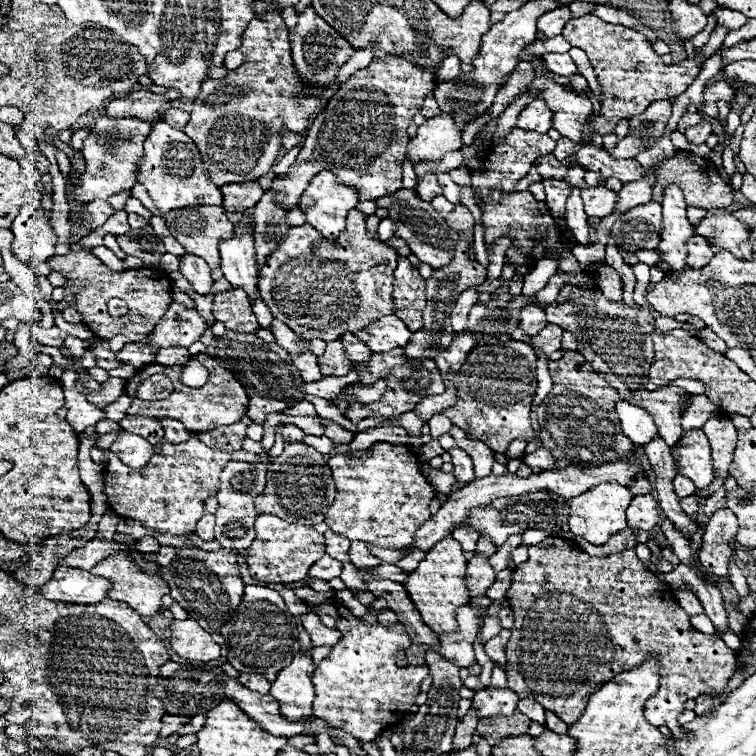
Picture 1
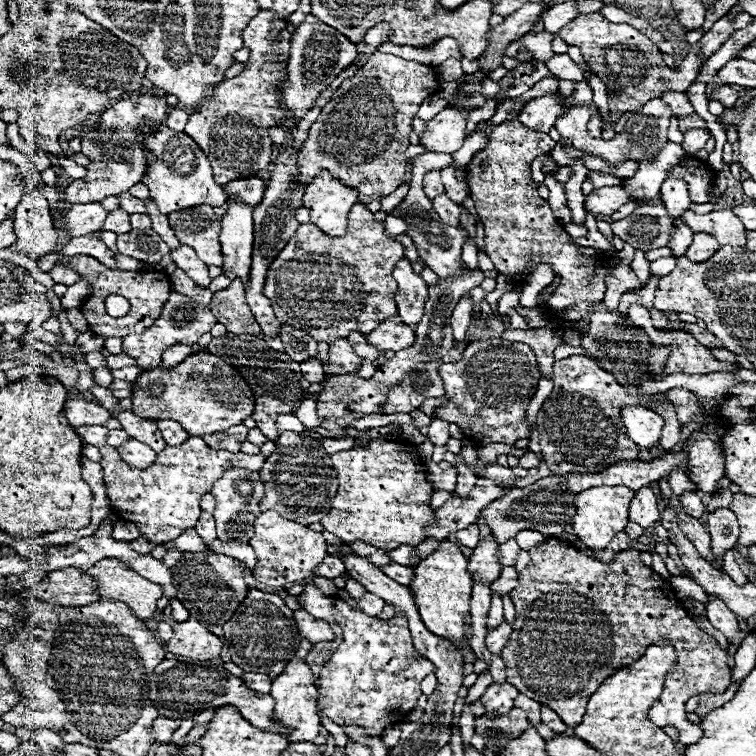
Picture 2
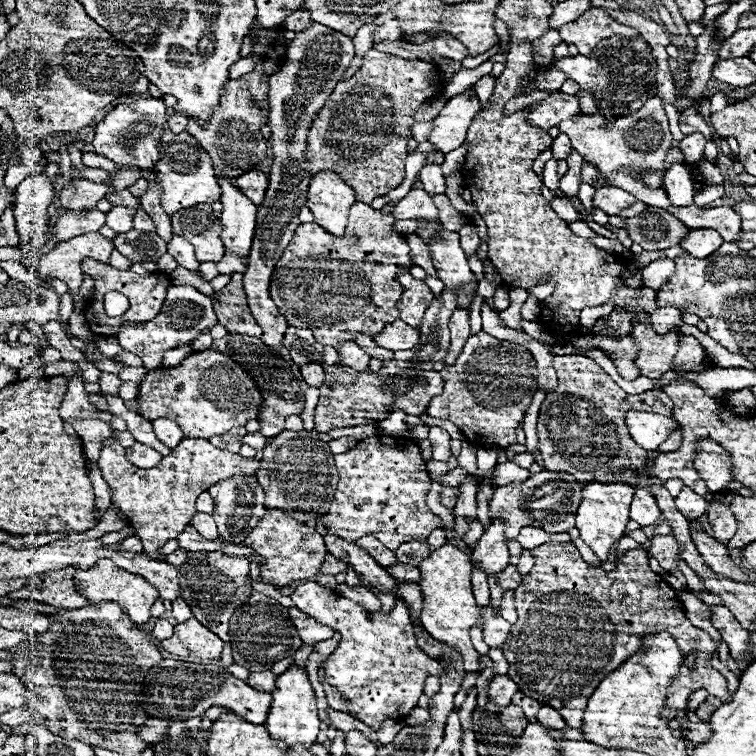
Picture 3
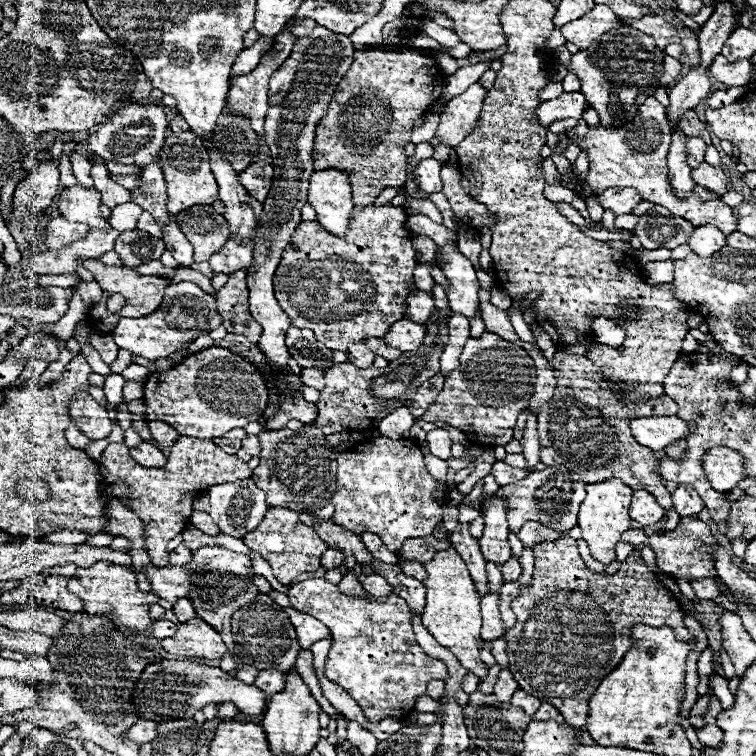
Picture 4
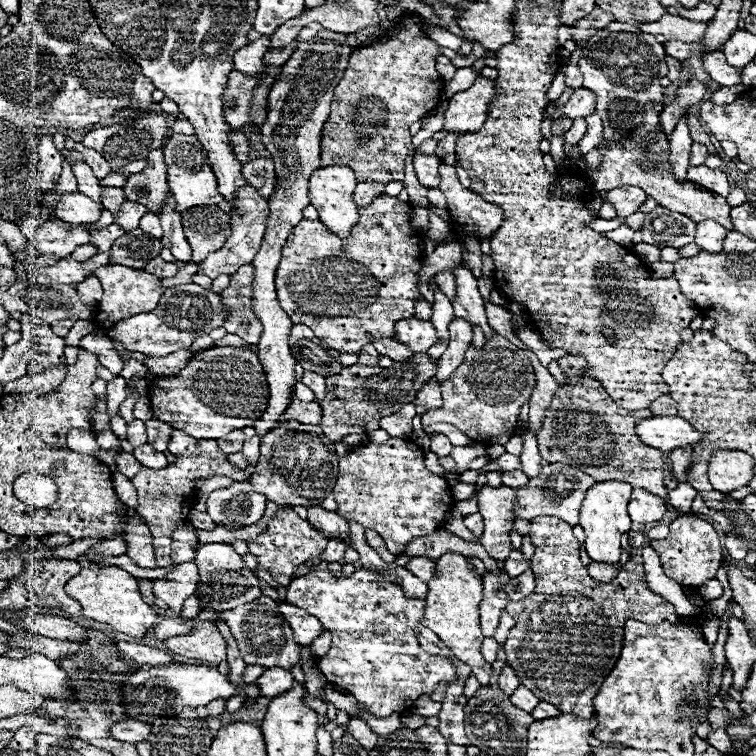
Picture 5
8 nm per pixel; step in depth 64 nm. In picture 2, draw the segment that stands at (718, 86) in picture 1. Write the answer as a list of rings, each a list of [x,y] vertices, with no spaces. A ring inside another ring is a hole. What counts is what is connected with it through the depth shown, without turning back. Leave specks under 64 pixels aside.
[[[721,85],[709,95],[709,100],[720,101],[725,107],[731,108],[736,103],[738,97],[739,92],[732,89],[729,85]]]

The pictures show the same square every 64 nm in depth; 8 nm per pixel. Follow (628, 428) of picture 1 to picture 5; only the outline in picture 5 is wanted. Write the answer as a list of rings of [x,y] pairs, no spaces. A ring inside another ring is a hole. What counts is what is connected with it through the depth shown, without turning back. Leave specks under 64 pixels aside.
[[[654,416],[644,418],[636,424],[638,438],[656,450],[670,452],[674,448],[696,444],[700,442],[700,432],[692,428],[690,422],[686,422],[680,416]]]

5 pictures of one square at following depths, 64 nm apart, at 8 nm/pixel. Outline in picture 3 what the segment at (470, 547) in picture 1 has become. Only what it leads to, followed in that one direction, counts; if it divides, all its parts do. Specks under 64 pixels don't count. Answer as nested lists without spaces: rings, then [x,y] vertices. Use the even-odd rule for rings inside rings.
[[[470,522],[470,528],[468,528],[468,532],[464,534],[464,542],[468,544],[468,546],[474,546],[478,540],[480,540],[480,536],[484,534],[484,528],[482,528],[482,524],[480,522]]]

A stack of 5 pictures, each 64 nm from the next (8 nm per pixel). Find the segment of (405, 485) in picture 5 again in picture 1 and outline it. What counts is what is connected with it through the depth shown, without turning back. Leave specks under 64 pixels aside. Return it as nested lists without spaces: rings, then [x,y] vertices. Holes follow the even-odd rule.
[[[386,442],[372,444],[368,458],[358,466],[348,466],[348,454],[335,454],[329,459],[336,498],[326,514],[330,530],[360,542],[398,550],[414,542],[414,532],[428,522],[428,506],[434,488],[420,474],[420,464],[412,448],[392,446]]]

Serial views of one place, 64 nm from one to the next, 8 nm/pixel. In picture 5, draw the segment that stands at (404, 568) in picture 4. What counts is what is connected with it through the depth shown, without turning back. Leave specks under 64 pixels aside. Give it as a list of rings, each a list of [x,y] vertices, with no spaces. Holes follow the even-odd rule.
[[[412,558],[408,564],[406,564],[406,570],[410,570],[414,576],[418,576],[422,582],[428,582],[430,576],[434,574],[434,560],[428,560],[428,558]]]

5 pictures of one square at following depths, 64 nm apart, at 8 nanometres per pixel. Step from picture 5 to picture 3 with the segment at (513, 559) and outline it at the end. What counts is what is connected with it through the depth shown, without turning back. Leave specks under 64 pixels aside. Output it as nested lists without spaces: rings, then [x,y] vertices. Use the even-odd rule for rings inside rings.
[[[508,564],[500,574],[498,574],[498,584],[502,590],[514,590],[518,584],[520,584],[522,576],[518,574],[516,566],[514,564]]]

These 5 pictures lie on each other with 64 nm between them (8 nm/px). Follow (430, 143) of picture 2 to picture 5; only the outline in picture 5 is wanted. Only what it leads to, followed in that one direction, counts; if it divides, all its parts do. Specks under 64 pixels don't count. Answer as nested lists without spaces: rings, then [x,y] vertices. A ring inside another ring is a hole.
[[[482,76],[474,84],[450,98],[448,110],[444,112],[444,128],[448,134],[470,134],[480,130],[486,120],[488,102],[494,96],[496,82],[490,82]]]

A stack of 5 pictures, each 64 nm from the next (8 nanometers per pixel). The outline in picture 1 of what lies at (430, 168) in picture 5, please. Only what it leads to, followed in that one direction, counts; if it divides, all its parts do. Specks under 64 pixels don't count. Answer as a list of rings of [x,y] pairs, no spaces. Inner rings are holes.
[[[424,174],[424,176],[418,180],[418,188],[416,188],[416,190],[418,190],[420,200],[424,200],[424,202],[432,202],[434,196],[440,196],[440,194],[442,194],[442,188],[438,186],[434,174]]]

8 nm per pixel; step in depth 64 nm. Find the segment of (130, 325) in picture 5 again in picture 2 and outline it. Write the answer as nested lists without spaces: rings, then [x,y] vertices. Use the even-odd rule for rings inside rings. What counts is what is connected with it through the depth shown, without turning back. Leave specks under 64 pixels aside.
[[[172,290],[170,292],[170,298],[164,306],[164,312],[162,316],[144,332],[144,334],[130,334],[130,336],[124,336],[122,338],[122,348],[124,348],[124,354],[134,358],[136,360],[136,366],[138,368],[154,368],[154,366],[160,366],[162,364],[162,352],[170,346],[176,346],[176,344],[186,344],[186,346],[192,346],[198,342],[198,338],[204,334],[204,332],[210,332],[210,328],[216,324],[216,318],[212,316],[212,312],[208,308],[200,308],[192,298]]]

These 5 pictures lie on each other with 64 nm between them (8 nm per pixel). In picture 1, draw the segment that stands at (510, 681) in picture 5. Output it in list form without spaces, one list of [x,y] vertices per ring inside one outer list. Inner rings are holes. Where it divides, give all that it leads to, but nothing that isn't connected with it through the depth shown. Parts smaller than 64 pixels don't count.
[[[490,686],[488,690],[478,690],[472,698],[472,710],[476,710],[478,718],[490,718],[490,716],[508,716],[516,710],[516,702],[520,698],[512,690],[498,690]]]

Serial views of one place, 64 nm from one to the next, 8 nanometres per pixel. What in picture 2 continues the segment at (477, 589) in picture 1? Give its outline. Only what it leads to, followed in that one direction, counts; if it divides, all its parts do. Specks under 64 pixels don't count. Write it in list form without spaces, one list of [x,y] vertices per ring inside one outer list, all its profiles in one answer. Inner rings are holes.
[[[488,536],[484,542],[480,542],[468,562],[468,572],[474,578],[474,582],[492,584],[500,576],[500,564],[498,564],[498,542],[494,536]]]

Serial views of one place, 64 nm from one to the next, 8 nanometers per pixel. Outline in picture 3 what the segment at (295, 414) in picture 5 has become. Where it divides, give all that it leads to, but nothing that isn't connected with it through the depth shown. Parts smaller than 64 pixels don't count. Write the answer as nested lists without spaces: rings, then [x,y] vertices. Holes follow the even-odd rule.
[[[226,334],[220,340],[214,340],[212,350],[222,352],[222,354],[232,354],[232,358],[236,358],[236,362],[244,364],[244,370],[248,370],[248,374],[252,374],[252,380],[256,382],[256,386],[260,386],[262,396],[264,396],[264,408],[260,408],[260,432],[266,438],[274,438],[284,430],[284,418],[290,414],[300,414],[304,408],[304,392],[310,388],[302,374],[300,374],[300,366],[294,362],[288,362],[286,358],[278,356],[274,350],[268,350],[268,346],[264,346],[264,342],[260,342],[260,338],[248,338],[244,334]]]

